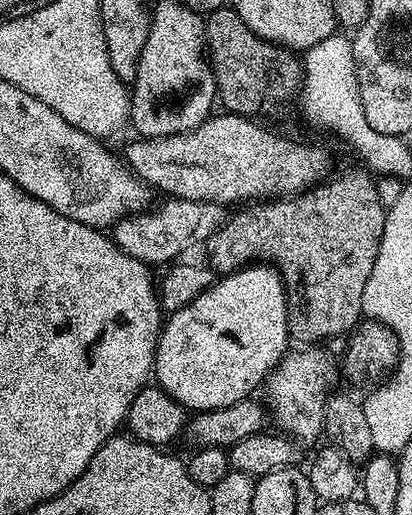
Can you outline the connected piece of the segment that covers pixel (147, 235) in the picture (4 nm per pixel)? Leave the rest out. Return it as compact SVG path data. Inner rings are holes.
M172 197L164 200L157 208L137 212L120 219L111 228L111 238L117 248L141 263L156 265L156 263L172 264L180 260L184 251L189 251L193 246L204 244L205 240L215 233L226 221L227 211L220 203L211 201L191 201L190 199L175 199Z

